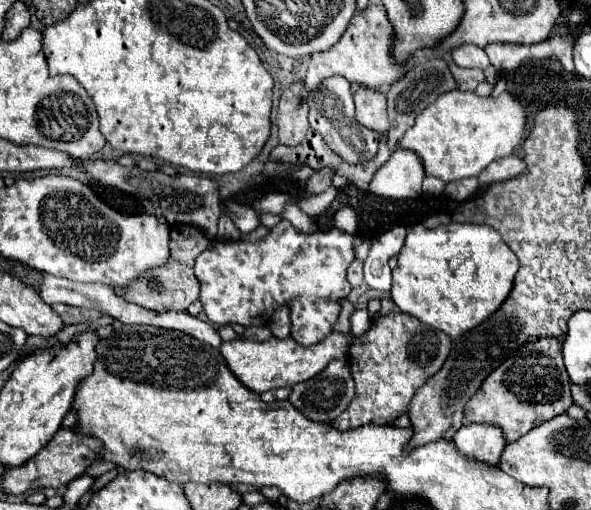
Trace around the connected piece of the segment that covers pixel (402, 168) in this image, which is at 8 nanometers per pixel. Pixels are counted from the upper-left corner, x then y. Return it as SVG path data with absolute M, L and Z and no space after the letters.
M397 149L389 161L375 173L371 193L381 197L417 197L425 179L423 163L409 149Z

